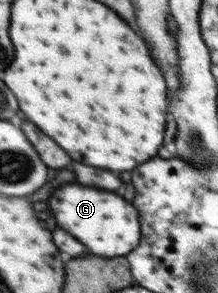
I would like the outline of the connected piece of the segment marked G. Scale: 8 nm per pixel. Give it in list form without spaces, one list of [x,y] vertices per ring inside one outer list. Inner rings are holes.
[[[63,185],[51,195],[49,205],[55,209],[57,223],[61,223],[95,255],[126,256],[139,243],[141,224],[138,211],[115,193],[81,185]]]

